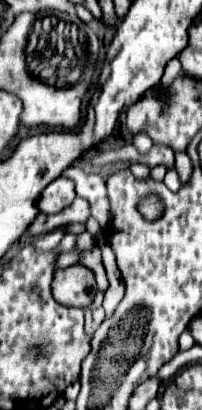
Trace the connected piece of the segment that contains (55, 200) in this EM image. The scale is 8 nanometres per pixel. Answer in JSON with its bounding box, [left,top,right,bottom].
[36,177,74,213]

